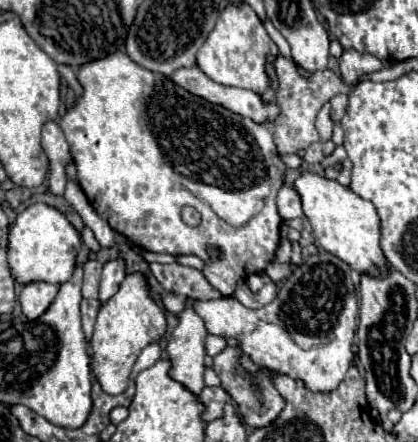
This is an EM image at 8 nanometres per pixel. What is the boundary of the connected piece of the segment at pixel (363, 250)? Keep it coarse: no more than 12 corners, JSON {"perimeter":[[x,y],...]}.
{"perimeter":[[317,173],[295,189],[325,251],[385,273],[371,201]]}

